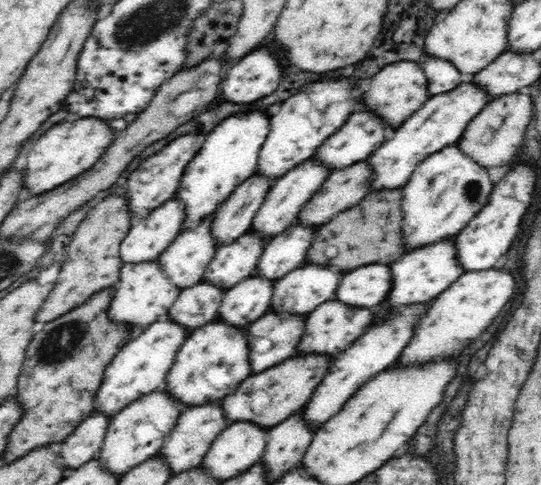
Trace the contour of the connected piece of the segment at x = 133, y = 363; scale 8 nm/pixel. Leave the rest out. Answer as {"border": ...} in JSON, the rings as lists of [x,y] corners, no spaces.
{"border":[[[167,315],[159,317],[157,321],[148,325],[147,328],[137,337],[137,339],[129,340],[116,354],[113,361],[109,363],[104,373],[104,380],[101,382],[100,388],[96,391],[94,397],[94,413],[102,413],[107,417],[114,416],[121,409],[127,407],[133,401],[137,401],[139,397],[143,397],[148,393],[157,390],[166,389],[166,377],[168,371],[172,368],[176,359],[176,353],[184,344],[190,332],[176,321],[171,321]]]}

